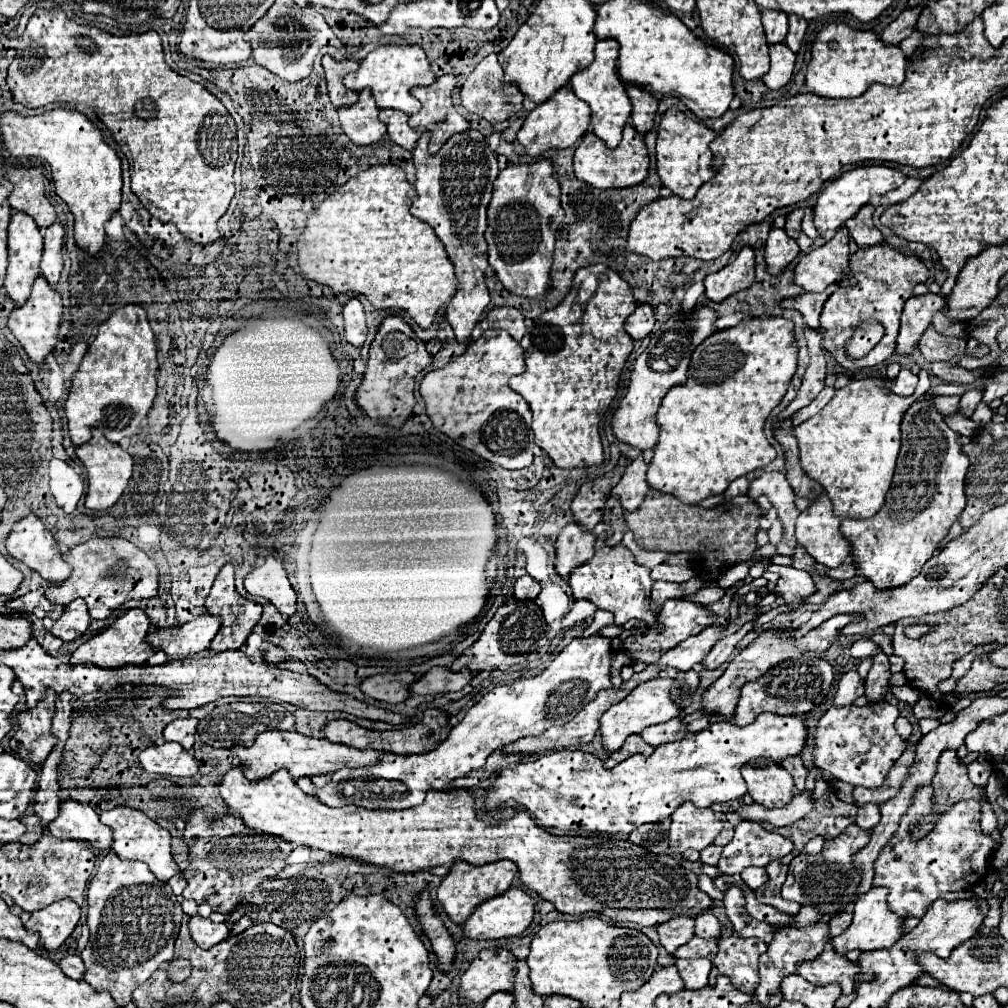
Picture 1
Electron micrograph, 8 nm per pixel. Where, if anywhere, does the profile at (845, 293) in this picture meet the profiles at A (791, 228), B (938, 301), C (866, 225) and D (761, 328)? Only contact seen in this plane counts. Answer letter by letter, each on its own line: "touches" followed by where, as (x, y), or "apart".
A: apart
B: touches (900, 322)
C: touches (872, 245)
D: apart

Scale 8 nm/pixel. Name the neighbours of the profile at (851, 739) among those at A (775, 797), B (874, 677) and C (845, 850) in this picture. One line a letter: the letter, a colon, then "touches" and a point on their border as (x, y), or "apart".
A: apart
B: touches (877, 702)
C: apart

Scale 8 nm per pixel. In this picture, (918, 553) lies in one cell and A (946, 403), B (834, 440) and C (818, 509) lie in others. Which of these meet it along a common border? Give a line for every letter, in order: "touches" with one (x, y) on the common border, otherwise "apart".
A: touches (935, 408)
B: touches (894, 468)
C: touches (845, 539)

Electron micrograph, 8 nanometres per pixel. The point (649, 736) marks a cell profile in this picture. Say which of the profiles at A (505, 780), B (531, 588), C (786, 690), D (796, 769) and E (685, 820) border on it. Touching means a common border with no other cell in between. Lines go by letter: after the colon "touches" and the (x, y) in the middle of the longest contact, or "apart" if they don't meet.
A: touches (673, 741)
B: apart
C: apart
D: apart
E: apart

